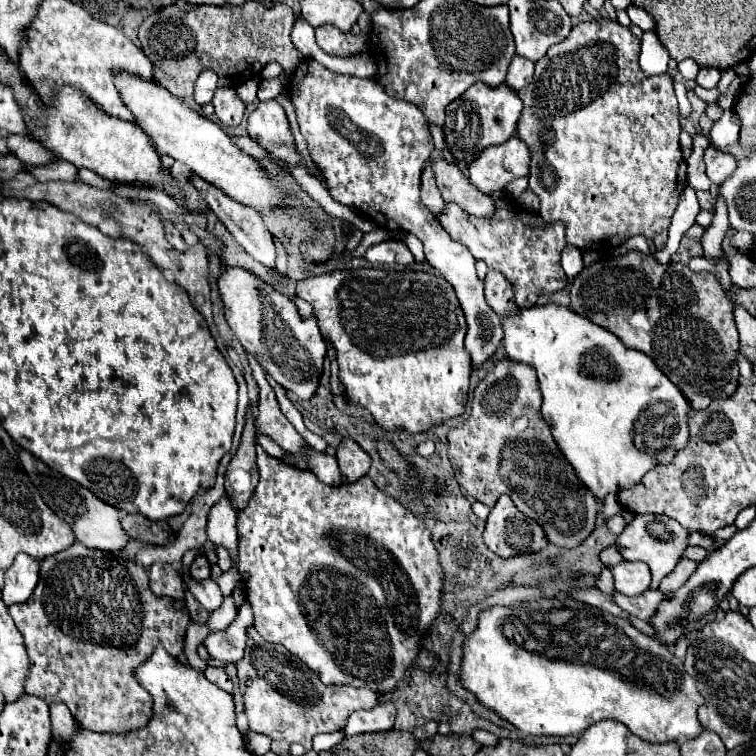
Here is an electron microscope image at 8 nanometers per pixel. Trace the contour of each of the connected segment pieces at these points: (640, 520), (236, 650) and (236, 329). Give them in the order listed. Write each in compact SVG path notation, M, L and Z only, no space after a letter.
M637 514L625 530L617 536L617 548L623 554L625 560L645 560L645 563L651 568L652 580L650 589L657 590L661 578L665 578L667 572L671 572L681 558L685 546L685 528L667 518L665 514Z
M245 600L245 604L239 608L239 614L235 622L223 630L223 632L211 632L205 638L205 646L213 658L225 660L235 664L241 660L245 652L245 640L247 640L247 626L253 624L253 610L251 604Z
M223 266L219 290L225 304L225 320L245 352L255 356L285 390L295 392L301 400L309 400L319 386L327 354L317 322L299 316L293 300L275 292L267 282L239 266Z

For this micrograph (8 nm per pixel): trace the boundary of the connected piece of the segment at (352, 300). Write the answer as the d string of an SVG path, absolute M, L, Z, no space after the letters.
M335 270L335 272L327 272L321 276L311 276L307 280L297 282L297 296L307 300L309 304L313 304L313 310L319 318L319 328L321 334L327 336L335 350L337 350L337 362L339 362L339 370L341 370L341 380L345 384L349 402L353 404L361 404L365 406L371 416L375 418L377 424L381 424L385 430L399 430L403 428L409 434L417 434L417 432L425 432L433 426L437 426L443 420L449 420L453 416L463 414L465 402L467 402L467 390L469 390L469 376L471 376L471 356L465 350L465 334L467 334L467 322L465 322L465 314L463 308L455 296L453 286L435 272L387 272L387 270Z

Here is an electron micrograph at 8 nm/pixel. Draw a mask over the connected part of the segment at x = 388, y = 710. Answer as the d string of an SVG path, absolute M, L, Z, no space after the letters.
M380 702L369 710L353 712L343 732L345 736L353 736L353 734L363 734L363 732L387 731L393 728L395 719L395 705L390 702Z

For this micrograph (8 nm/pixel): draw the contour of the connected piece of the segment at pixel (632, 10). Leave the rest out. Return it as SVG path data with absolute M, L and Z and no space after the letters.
M631 4L631 6L627 8L627 14L629 14L629 18L631 18L631 24L639 26L643 32L655 32L655 20L653 20L643 8Z

